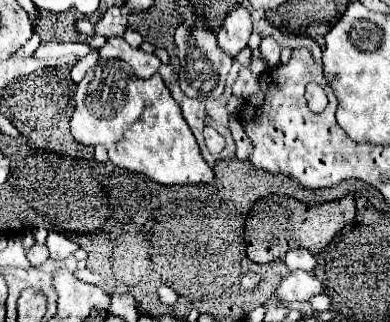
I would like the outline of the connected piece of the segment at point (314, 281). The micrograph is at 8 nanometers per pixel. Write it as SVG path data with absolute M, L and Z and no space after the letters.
M294 271L282 279L276 291L280 295L280 301L286 301L286 303L308 301L314 295L320 295L324 291L324 283L318 277L314 277L312 273Z

